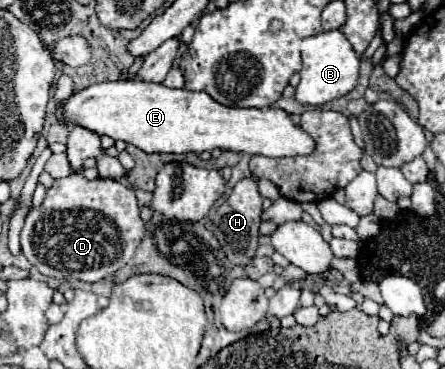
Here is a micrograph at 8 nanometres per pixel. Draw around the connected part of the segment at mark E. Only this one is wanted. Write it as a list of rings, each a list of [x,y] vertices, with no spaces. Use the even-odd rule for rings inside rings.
[[[117,80],[117,82],[101,82],[87,86],[83,90],[73,92],[63,104],[59,104],[61,120],[69,126],[83,126],[99,136],[111,136],[113,140],[123,140],[127,144],[137,146],[143,152],[197,152],[203,150],[233,150],[233,152],[245,152],[245,154],[261,154],[269,158],[281,158],[281,156],[297,156],[297,154],[309,154],[313,152],[315,144],[313,138],[289,118],[287,112],[279,108],[229,108],[223,104],[217,104],[207,92],[191,92],[191,90],[175,90],[167,88],[163,84],[143,82],[143,80]]]

